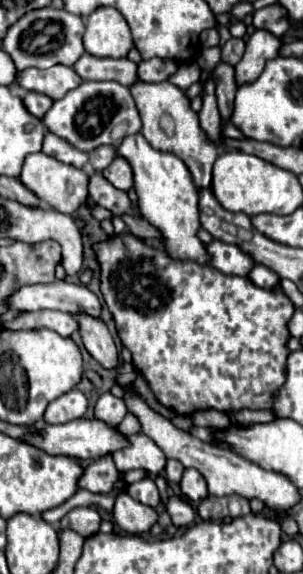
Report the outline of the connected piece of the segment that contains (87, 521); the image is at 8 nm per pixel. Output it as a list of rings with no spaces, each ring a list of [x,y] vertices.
[[[74,507],[60,519],[60,529],[72,529],[82,537],[90,537],[100,529],[100,515],[94,507]]]

